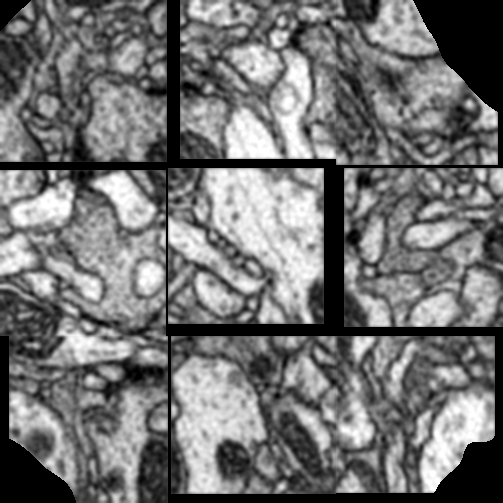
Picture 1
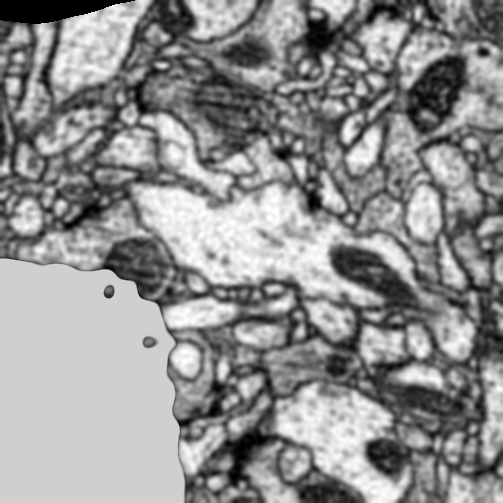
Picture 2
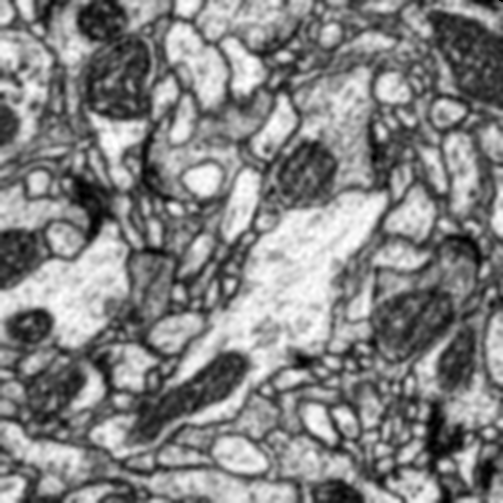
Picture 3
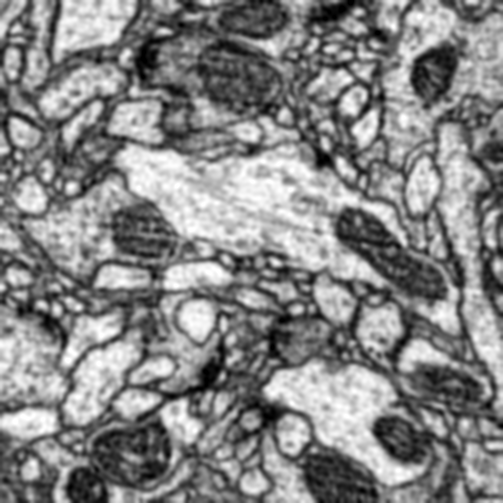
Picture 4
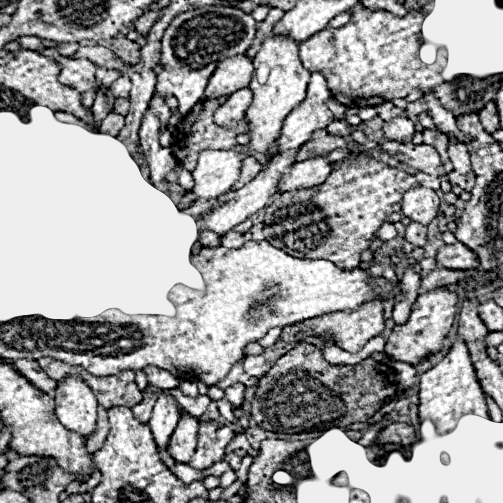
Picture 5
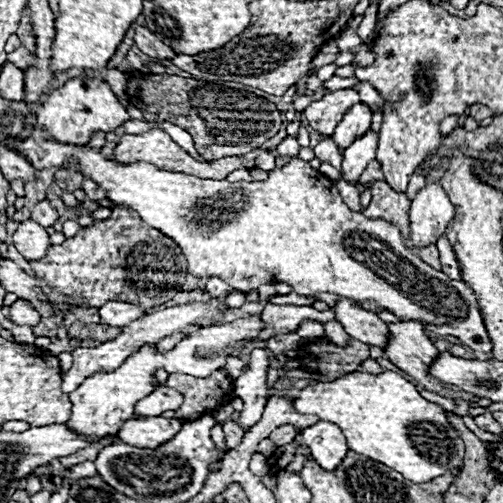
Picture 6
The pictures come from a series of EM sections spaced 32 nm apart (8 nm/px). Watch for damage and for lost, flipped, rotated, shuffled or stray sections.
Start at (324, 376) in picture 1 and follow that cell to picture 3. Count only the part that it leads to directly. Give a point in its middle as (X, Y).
(129, 362)

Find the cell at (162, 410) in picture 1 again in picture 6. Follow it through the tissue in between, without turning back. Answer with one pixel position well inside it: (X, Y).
(329, 446)

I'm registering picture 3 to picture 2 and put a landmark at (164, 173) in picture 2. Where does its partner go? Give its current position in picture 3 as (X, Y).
(382, 235)

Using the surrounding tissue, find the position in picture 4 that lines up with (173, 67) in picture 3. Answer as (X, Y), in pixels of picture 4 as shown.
(105, 406)

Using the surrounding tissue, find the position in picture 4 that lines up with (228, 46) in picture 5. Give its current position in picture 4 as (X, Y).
(119, 435)

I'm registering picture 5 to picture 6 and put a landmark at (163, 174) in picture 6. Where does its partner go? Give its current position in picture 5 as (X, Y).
(333, 308)

